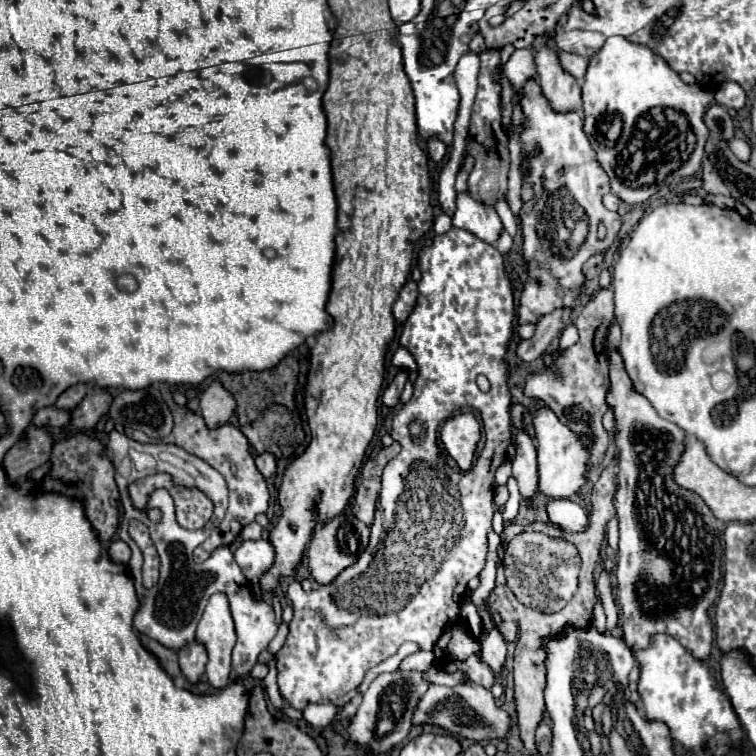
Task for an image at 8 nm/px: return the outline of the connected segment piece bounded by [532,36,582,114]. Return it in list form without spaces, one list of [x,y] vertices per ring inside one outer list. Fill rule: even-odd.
[[[540,36],[532,44],[532,48],[538,48],[538,82],[542,86],[542,92],[554,112],[576,112],[582,108],[580,86],[576,78],[562,70],[556,52],[550,50],[544,42],[546,38]]]

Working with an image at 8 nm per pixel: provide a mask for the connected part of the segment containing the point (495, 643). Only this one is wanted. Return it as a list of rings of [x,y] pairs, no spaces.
[[[494,628],[488,638],[482,642],[482,658],[490,664],[496,676],[500,676],[504,664],[506,664],[506,640],[500,634],[498,628]]]

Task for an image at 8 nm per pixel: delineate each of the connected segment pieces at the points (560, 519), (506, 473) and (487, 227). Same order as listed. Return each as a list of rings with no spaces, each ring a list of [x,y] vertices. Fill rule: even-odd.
[[[552,500],[546,506],[546,512],[554,524],[568,532],[582,532],[588,526],[586,510],[572,500]]]
[[[506,460],[506,462],[500,464],[500,468],[498,468],[496,474],[494,474],[494,482],[496,482],[496,486],[506,484],[510,476],[512,476],[512,472],[510,472],[510,460]]]
[[[468,192],[458,194],[458,208],[452,216],[452,222],[456,228],[464,228],[472,232],[476,238],[494,244],[502,234],[502,222],[492,206],[486,206],[482,202],[476,202],[468,196]]]

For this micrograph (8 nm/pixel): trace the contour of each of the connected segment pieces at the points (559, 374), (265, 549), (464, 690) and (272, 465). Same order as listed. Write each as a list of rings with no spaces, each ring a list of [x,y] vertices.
[[[610,288],[598,290],[594,298],[578,312],[574,326],[578,328],[578,342],[570,346],[560,358],[556,370],[542,370],[532,372],[526,376],[524,396],[542,400],[548,404],[554,414],[574,428],[574,432],[594,432],[594,456],[590,458],[590,464],[602,462],[602,456],[608,448],[608,432],[602,426],[602,416],[606,410],[610,410],[606,402],[606,394],[610,390],[608,380],[608,356],[604,352],[604,336],[614,322],[614,292]]]
[[[260,538],[256,542],[242,542],[234,550],[234,560],[240,566],[242,574],[250,584],[256,584],[260,576],[272,566],[274,562],[274,548],[268,540]]]
[[[460,684],[460,686],[430,686],[426,694],[418,700],[416,710],[412,714],[412,726],[436,724],[446,730],[450,736],[484,742],[484,740],[504,740],[510,736],[512,718],[506,710],[502,710],[490,690],[478,688],[476,684]]]
[[[258,454],[256,456],[256,468],[264,478],[270,478],[276,472],[276,460],[270,454]]]

